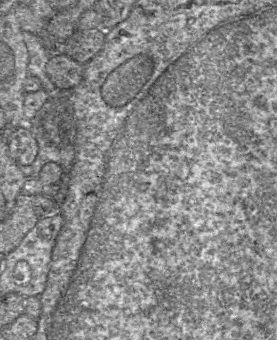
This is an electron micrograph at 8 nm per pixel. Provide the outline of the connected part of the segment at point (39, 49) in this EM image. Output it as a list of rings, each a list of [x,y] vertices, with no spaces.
[[[23,32],[24,42],[29,53],[28,72],[29,75],[37,77],[44,89],[51,97],[56,95],[58,89],[52,83],[46,72],[46,65],[51,56],[41,39],[29,32]]]

